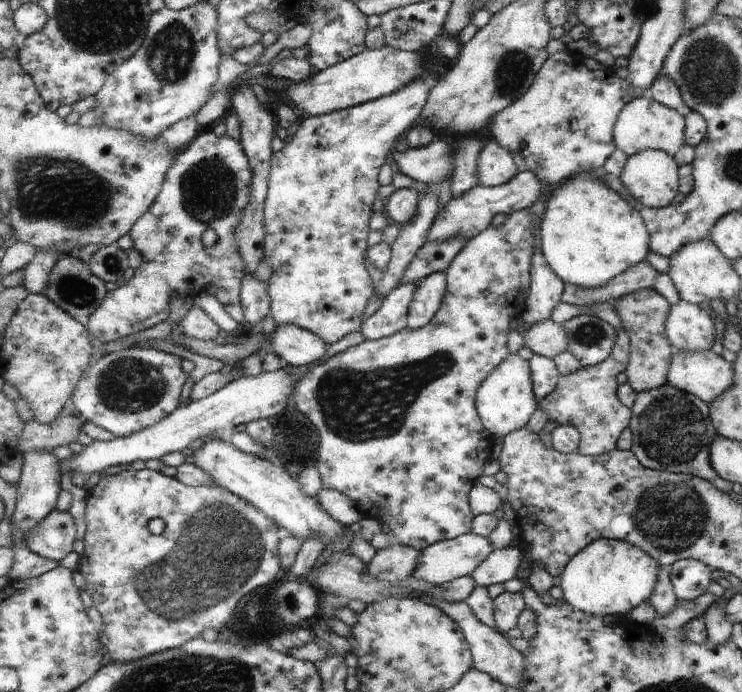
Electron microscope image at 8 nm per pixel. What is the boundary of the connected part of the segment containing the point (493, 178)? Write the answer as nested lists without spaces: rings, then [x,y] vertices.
[[[489,139],[479,156],[479,185],[493,188],[511,182],[519,174],[519,166],[506,147]]]

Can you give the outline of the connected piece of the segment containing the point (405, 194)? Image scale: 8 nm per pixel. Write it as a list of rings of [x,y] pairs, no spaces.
[[[395,189],[384,203],[384,212],[390,222],[406,225],[418,213],[419,202],[421,195],[417,189]]]

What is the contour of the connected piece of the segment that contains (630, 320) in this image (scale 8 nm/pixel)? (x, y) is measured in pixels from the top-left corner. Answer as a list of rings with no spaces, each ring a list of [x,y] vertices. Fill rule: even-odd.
[[[653,288],[637,290],[616,300],[614,308],[622,322],[622,328],[629,334],[631,342],[630,361],[626,368],[627,382],[638,394],[661,388],[666,381],[667,364],[672,346],[665,338],[664,324],[669,312],[669,303]]]

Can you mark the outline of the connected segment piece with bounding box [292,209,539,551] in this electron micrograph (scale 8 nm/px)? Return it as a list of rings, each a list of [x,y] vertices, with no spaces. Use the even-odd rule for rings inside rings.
[[[525,209],[509,214],[506,221],[501,226],[491,226],[489,230],[479,234],[477,238],[469,240],[463,246],[463,250],[447,268],[447,295],[435,318],[427,326],[419,330],[407,328],[375,342],[363,341],[342,353],[329,357],[326,362],[320,365],[313,365],[313,370],[305,374],[297,382],[297,392],[293,392],[293,400],[298,409],[315,424],[319,430],[319,460],[317,465],[322,474],[325,488],[339,490],[341,494],[349,496],[355,504],[360,514],[365,518],[374,518],[379,523],[385,522],[391,530],[393,542],[399,545],[409,545],[417,550],[423,551],[428,546],[433,546],[438,542],[454,539],[472,531],[474,521],[474,511],[470,505],[470,492],[483,474],[485,462],[491,458],[493,452],[493,442],[495,436],[491,434],[483,424],[476,403],[479,387],[490,377],[491,372],[501,366],[507,358],[511,357],[511,352],[507,348],[509,344],[509,332],[513,328],[513,318],[520,316],[530,297],[532,287],[531,266],[534,264],[535,244],[537,244],[537,216],[533,210]]]

